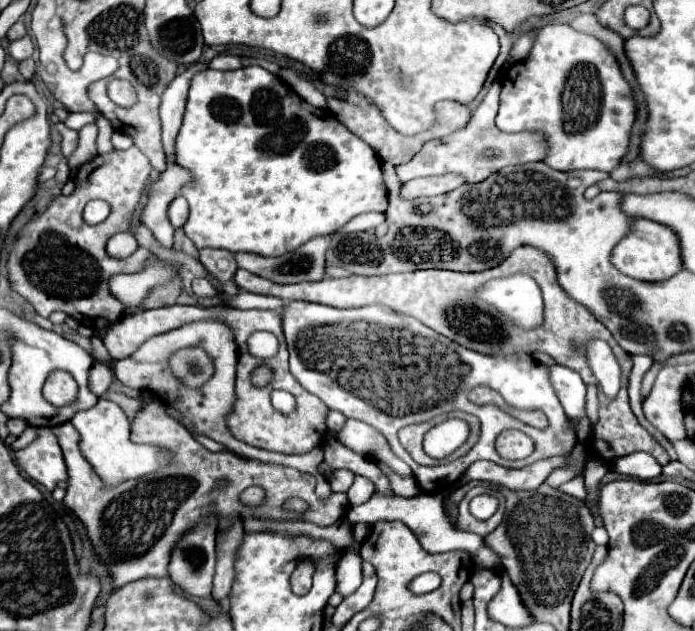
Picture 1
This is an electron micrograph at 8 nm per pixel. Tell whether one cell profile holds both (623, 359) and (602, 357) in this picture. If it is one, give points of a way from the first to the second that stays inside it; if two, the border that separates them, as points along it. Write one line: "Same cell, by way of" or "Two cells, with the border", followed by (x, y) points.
Two cells, with the border (604, 400), (612, 401), (616, 398), (621, 388), (621, 368), (609, 343)

